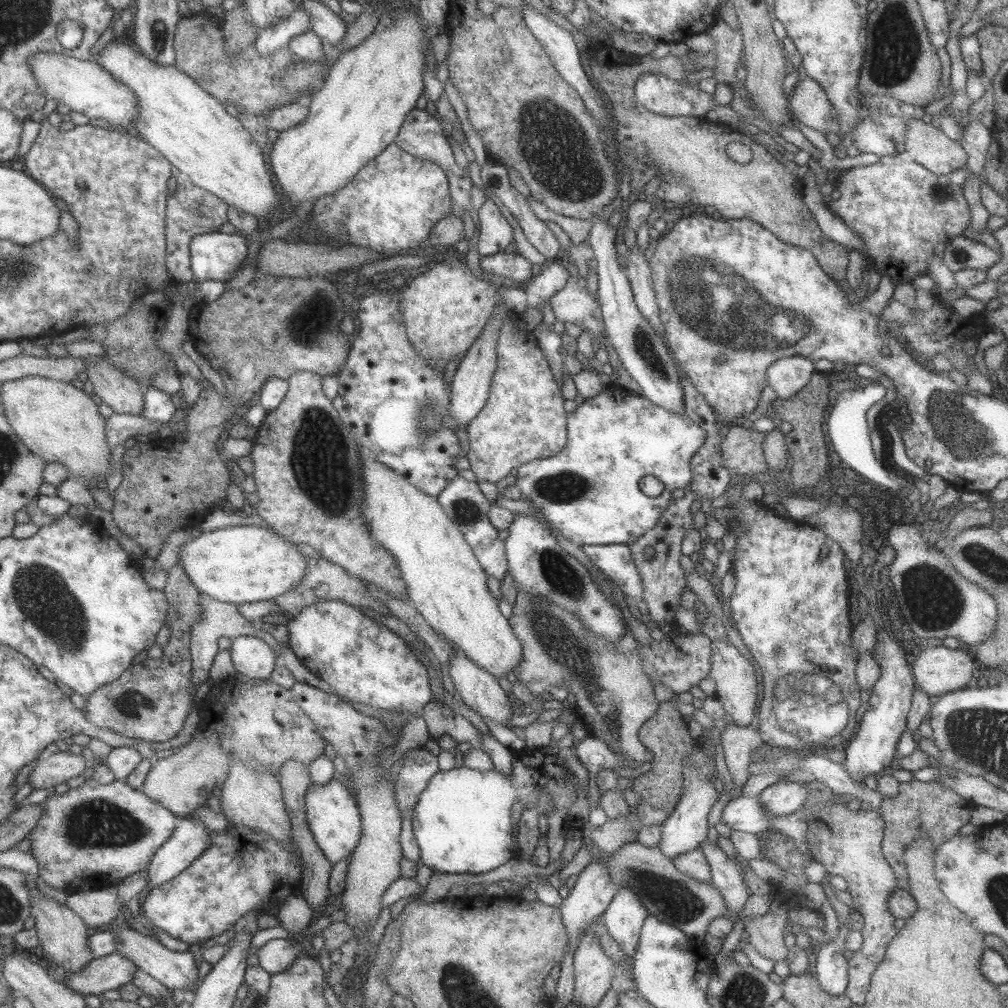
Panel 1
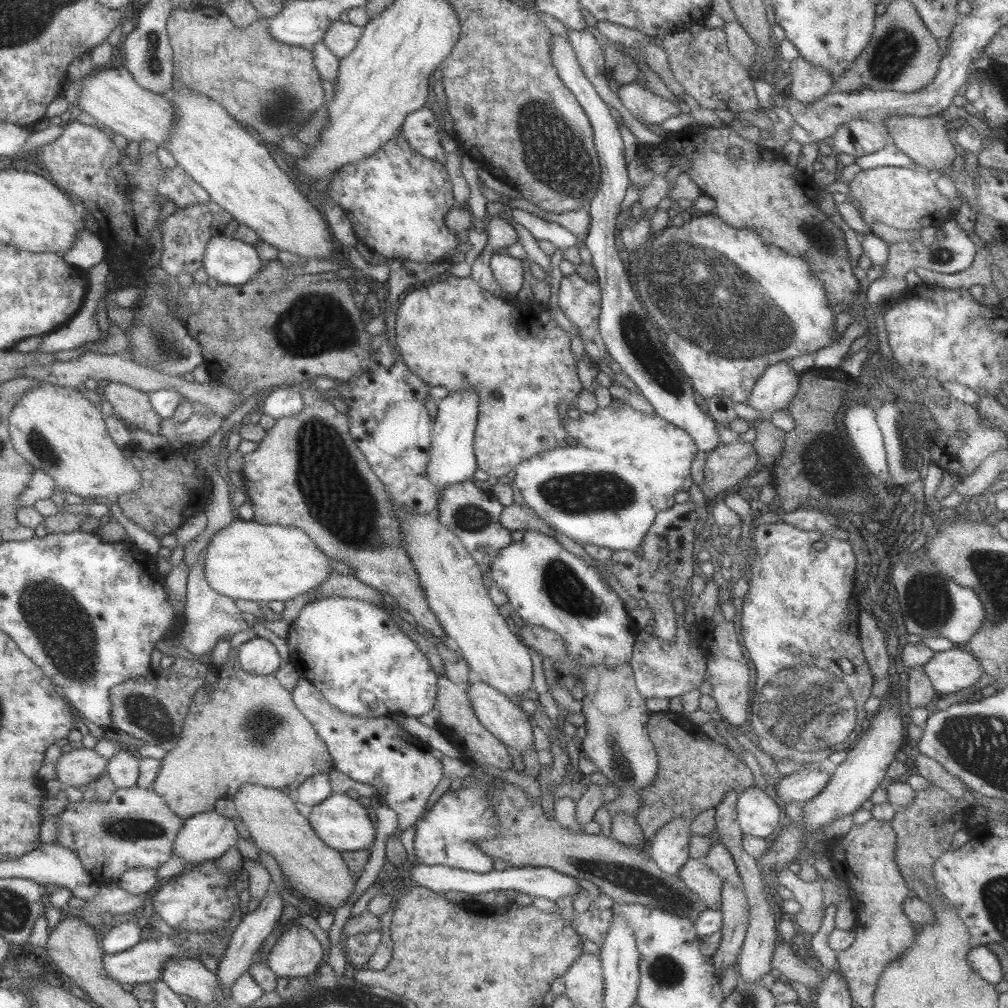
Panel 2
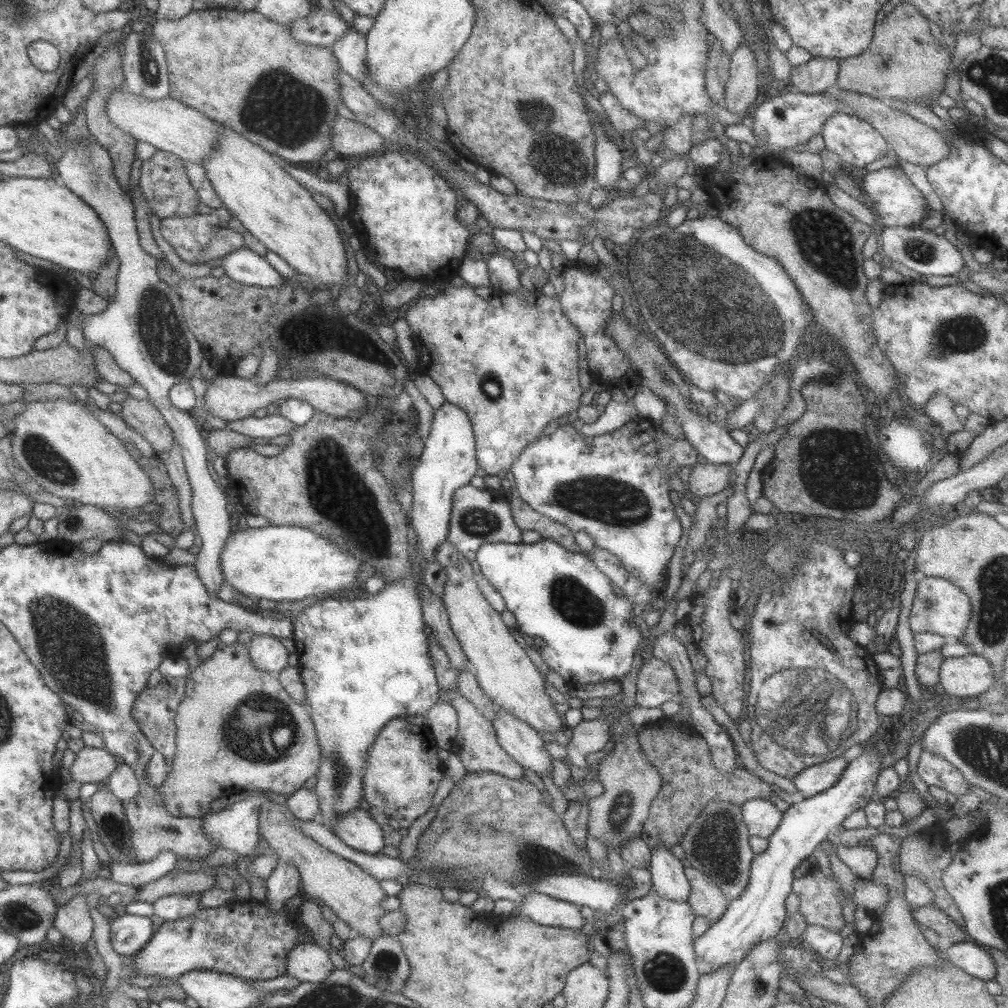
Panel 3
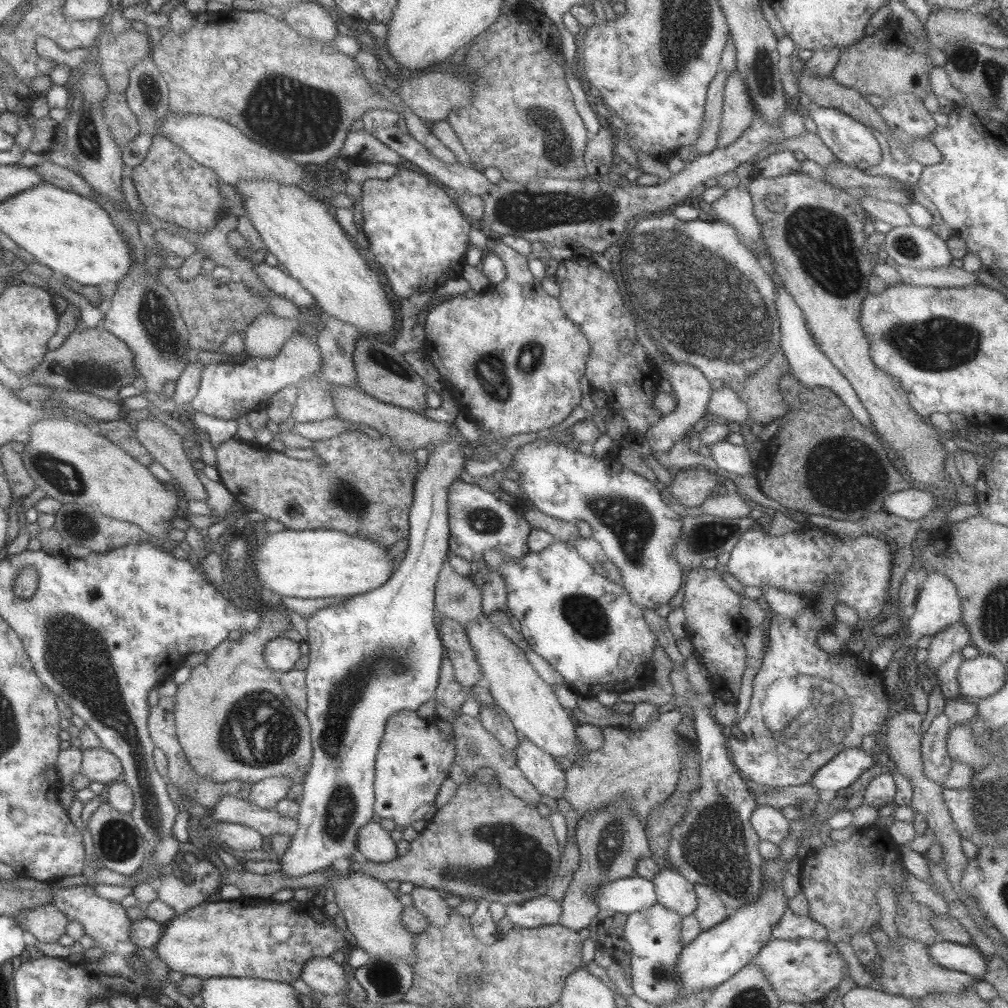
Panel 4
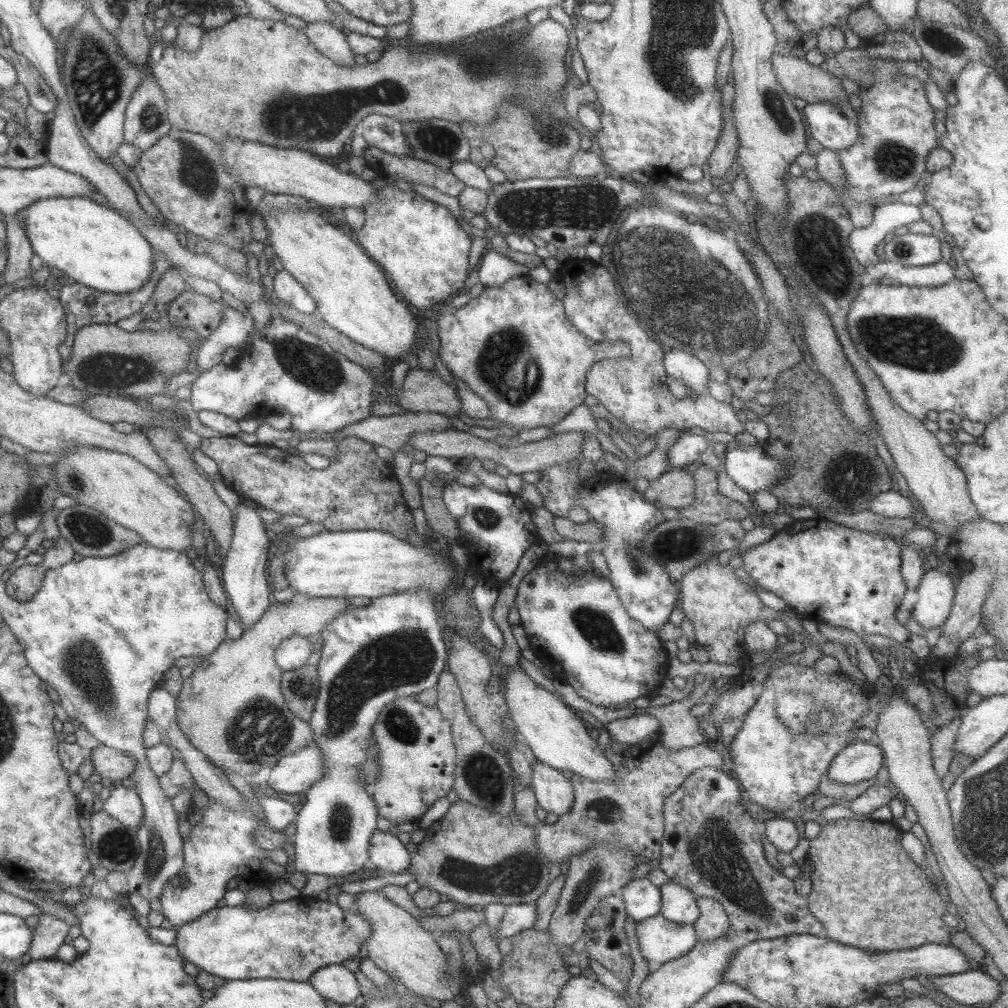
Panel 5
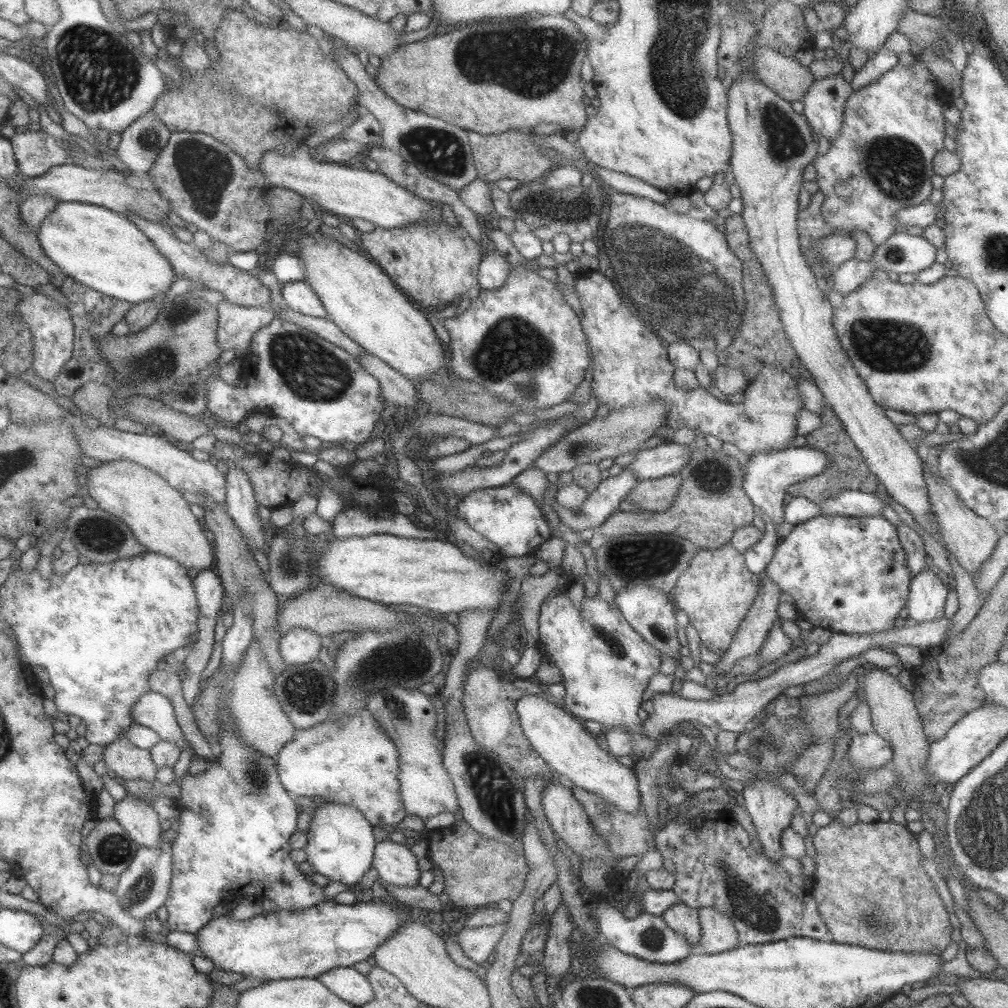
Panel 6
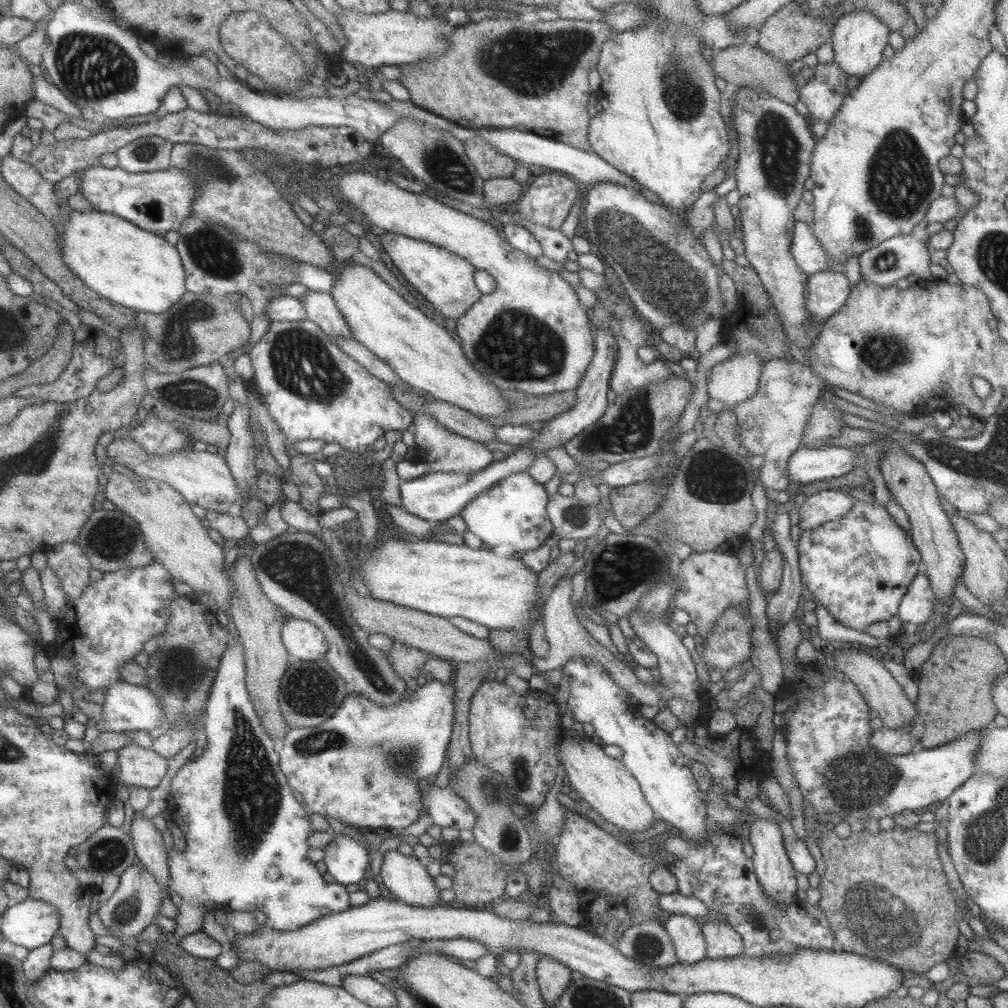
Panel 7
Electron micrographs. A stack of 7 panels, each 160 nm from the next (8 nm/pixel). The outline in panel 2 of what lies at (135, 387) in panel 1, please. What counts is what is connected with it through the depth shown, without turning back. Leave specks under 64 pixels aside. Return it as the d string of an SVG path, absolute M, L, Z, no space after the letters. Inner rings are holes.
M111 381L102 382L99 391L113 407L113 417L129 428L159 434L162 419L153 411L147 393Z

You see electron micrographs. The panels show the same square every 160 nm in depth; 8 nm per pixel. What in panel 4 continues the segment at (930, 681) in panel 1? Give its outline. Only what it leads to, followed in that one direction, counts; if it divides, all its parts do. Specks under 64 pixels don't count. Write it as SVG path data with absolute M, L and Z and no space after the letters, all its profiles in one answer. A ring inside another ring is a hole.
M991 655L963 659L955 676L959 697L970 696L976 701L991 696L1003 686L1005 671L1006 664Z

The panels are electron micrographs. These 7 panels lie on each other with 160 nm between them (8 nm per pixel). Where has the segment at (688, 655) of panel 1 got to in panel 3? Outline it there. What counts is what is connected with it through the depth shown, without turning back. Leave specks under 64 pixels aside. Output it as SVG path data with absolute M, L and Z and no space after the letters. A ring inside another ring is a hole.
M657 657L643 658L635 678L634 704L637 707L657 708L663 702L674 699L680 684L673 669Z

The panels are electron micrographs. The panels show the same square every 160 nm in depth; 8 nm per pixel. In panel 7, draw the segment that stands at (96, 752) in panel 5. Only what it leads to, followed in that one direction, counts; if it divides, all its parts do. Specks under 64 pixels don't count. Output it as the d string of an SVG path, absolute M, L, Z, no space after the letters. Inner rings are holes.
M129 743L116 754L115 766L119 767L119 777L114 777L125 786L155 788L167 772L167 760L151 749Z

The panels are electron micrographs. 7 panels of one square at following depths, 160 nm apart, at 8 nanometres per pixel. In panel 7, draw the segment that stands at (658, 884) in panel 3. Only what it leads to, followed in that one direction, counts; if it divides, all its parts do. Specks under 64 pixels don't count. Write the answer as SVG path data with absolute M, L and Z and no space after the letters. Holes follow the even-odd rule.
M665 915L662 927L673 942L677 963L695 963L706 956L706 944L700 929L701 921L689 916Z

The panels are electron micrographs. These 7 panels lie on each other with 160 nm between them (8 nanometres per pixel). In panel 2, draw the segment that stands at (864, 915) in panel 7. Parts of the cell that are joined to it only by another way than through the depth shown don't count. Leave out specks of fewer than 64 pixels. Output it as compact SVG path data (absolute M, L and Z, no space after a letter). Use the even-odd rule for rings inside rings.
M781 868L775 879L777 884L784 886L793 893L793 900L801 906L792 917L796 930L809 935L815 934L827 908L823 903L823 886L817 881L803 882L788 868Z

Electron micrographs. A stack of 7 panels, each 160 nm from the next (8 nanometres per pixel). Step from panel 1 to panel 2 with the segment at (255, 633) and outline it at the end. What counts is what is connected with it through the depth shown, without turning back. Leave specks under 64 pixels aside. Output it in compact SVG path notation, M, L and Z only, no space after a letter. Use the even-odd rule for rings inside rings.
M204 552L200 559L192 566L186 578L186 591L184 600L184 610L181 612L185 617L181 626L181 645L188 653L195 658L201 658L210 651L221 637L231 637L238 632L245 632L249 626L241 617L241 611L233 603L233 599L215 592L203 576Z

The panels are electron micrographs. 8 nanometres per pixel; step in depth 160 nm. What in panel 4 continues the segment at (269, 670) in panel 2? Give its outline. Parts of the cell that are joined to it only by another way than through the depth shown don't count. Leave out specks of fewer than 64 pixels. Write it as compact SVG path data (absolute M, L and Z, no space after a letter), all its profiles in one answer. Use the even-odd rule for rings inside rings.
M275 638L263 645L262 659L271 670L278 673L293 669L299 655L298 643L287 638Z

